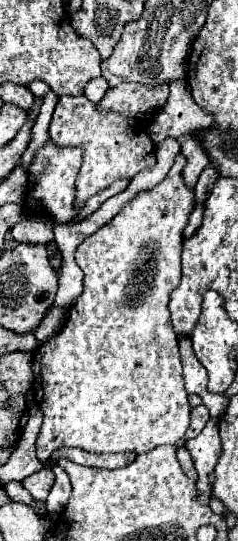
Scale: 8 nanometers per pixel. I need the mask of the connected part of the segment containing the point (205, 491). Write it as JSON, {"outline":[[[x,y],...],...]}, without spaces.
{"outline":[[[214,417],[208,419],[202,433],[190,441],[186,441],[186,449],[190,451],[194,459],[194,467],[198,471],[198,501],[202,505],[210,503],[210,487],[208,487],[208,475],[214,471],[214,465],[218,463],[218,457],[222,455],[222,445],[218,437],[218,421]]]}

